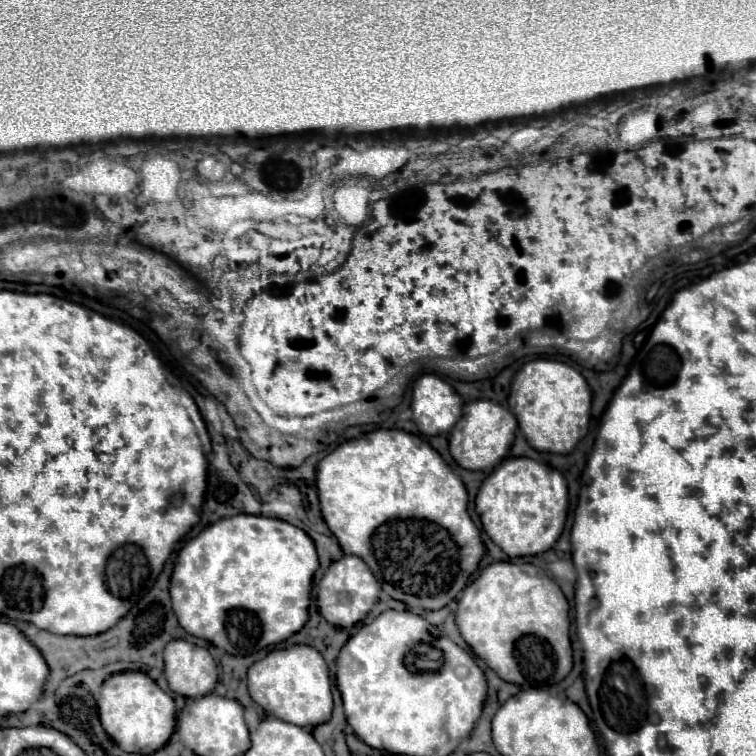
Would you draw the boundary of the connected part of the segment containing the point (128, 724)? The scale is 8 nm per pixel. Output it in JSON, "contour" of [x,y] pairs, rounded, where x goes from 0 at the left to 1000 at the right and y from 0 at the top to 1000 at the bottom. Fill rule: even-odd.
{"contour":[[[163,888],[139,898],[128,927],[131,951],[144,975],[168,996],[202,996],[213,991],[231,964],[231,930],[187,888]]]}

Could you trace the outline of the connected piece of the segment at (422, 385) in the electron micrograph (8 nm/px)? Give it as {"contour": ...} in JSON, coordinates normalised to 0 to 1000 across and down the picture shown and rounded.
{"contour":[[[565,493],[549,504],[544,544],[549,562],[560,575],[573,578],[594,573],[610,549],[610,541],[612,530],[607,520],[583,499]]]}

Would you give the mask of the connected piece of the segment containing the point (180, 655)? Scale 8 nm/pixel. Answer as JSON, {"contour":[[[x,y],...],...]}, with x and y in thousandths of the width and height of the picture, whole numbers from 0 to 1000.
{"contour":[[[229,845],[218,856],[218,898],[224,911],[242,922],[266,922],[287,903],[287,880],[279,864],[242,845]]]}

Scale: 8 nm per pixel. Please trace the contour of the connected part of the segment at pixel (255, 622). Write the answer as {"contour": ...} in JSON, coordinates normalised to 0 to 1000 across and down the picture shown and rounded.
{"contour":[[[316,679],[298,684],[271,697],[237,729],[224,779],[229,811],[247,837],[274,845],[306,866],[332,866],[382,845],[403,827],[411,766],[419,753],[417,721],[401,700],[348,681]]]}

